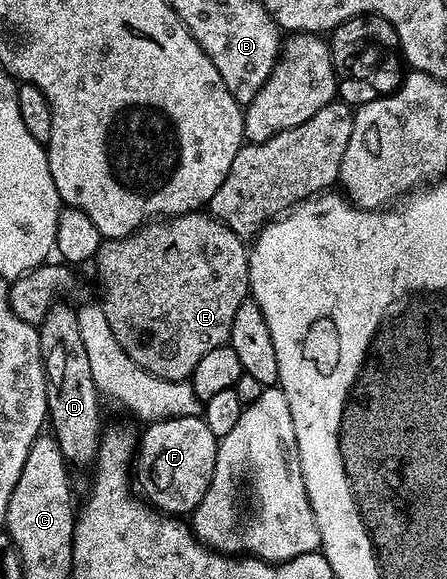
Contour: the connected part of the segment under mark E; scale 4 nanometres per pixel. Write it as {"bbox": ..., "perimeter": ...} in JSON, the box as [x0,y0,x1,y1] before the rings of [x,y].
{"bbox":[94,211,250,380],"perimeter":[[[200,211],[160,217],[139,227],[133,235],[101,242],[94,268],[104,294],[102,306],[111,332],[132,361],[158,378],[187,380],[210,349],[223,347],[231,340],[234,313],[250,295],[249,248],[244,243],[224,223]]]}

